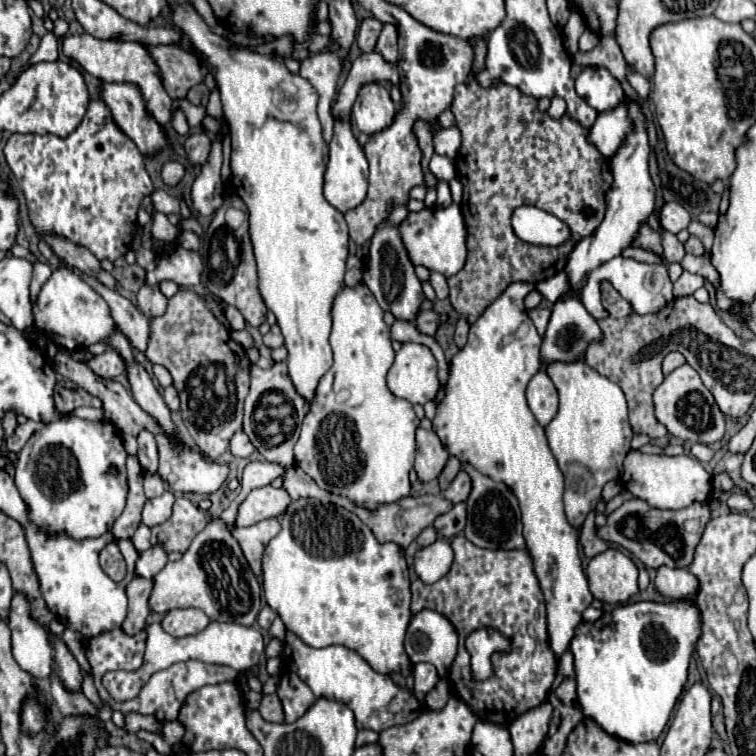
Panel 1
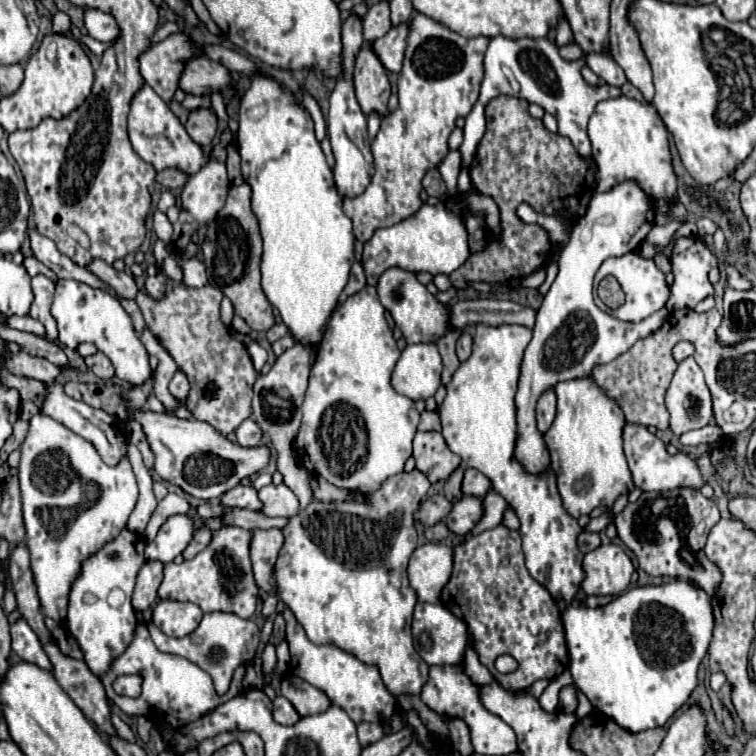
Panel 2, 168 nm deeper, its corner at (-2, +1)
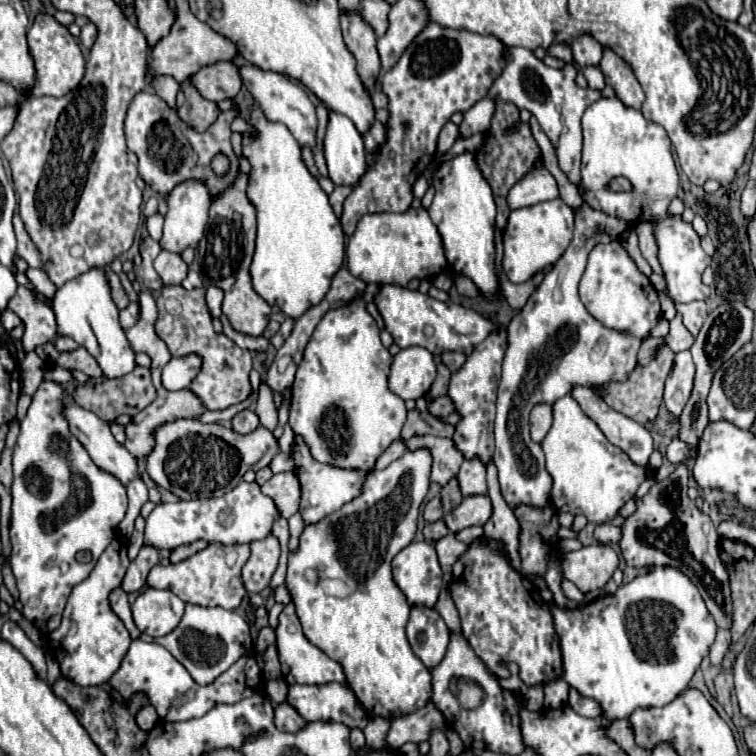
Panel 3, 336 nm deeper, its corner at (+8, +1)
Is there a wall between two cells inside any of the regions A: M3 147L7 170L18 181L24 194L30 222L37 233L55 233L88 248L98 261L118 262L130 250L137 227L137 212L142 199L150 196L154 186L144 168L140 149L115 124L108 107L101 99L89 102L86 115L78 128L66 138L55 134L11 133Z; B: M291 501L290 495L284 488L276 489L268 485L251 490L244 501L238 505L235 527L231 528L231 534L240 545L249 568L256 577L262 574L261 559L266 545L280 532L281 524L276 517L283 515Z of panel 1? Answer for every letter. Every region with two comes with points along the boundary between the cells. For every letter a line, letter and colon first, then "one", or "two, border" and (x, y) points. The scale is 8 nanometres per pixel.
A: one
B: two, border (275, 517), (262, 519), (252, 525), (235, 527)

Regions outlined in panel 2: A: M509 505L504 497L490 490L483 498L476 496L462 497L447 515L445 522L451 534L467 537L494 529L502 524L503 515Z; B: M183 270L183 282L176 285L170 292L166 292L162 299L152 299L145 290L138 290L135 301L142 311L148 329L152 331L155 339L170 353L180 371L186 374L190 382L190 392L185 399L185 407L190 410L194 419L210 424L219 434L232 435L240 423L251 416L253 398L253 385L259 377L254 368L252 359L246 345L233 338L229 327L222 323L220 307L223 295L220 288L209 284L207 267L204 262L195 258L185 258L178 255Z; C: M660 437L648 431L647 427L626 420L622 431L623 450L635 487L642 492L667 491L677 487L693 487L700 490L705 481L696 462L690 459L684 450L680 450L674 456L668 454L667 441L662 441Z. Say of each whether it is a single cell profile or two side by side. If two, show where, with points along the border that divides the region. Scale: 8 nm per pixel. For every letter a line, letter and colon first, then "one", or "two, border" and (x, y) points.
A: two, border (482, 498), (482, 514), (471, 529), (470, 534)
B: two, border (181, 283), (192, 287), (208, 284)
C: one

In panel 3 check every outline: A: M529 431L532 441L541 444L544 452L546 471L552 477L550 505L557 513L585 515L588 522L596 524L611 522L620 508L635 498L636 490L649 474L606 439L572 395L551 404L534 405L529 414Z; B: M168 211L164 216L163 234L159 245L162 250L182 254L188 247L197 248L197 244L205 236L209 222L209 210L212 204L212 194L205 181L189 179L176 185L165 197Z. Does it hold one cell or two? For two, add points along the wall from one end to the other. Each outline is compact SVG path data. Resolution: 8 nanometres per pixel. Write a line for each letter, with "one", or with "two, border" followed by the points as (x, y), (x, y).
A: two, border (551, 404), (552, 422), (541, 440), (541, 444)
B: one

